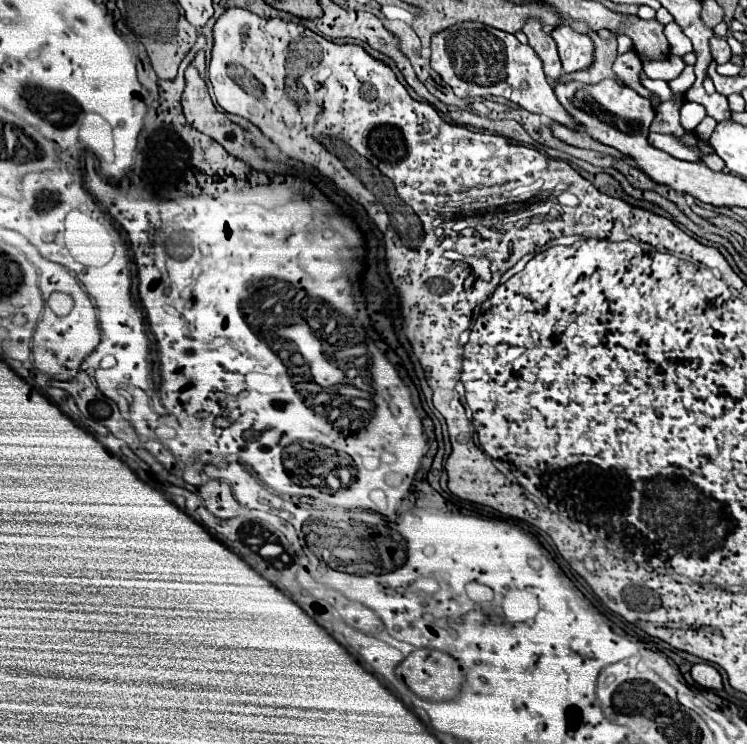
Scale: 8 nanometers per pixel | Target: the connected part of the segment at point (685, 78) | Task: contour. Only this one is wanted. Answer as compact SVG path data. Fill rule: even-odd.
M687 65L676 79L669 82L669 85L675 94L685 93L693 85L694 81L694 65Z

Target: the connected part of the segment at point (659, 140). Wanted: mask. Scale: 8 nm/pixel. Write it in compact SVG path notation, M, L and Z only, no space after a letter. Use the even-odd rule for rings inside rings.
M650 133L648 141L652 143L652 147L656 147L656 149L660 149L660 151L666 151L668 155L672 155L672 157L676 157L676 159L682 159L682 161L694 161L694 163L696 163L696 161L702 161L700 155L698 155L692 147L684 145L680 139L672 137L672 135Z

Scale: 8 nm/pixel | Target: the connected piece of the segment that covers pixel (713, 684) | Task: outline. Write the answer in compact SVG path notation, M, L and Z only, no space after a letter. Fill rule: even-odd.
M698 663L692 667L692 679L706 687L706 689L712 689L712 691L720 691L722 689L722 677L718 673L716 667L712 667L710 663Z

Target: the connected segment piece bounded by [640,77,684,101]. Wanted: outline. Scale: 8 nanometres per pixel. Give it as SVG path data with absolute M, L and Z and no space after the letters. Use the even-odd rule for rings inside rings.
M640 77L640 83L642 83L646 89L650 89L650 91L658 93L662 101L666 101L666 99L684 101L684 95L672 95L672 91L670 91L670 87L668 87L668 83L666 83L666 81L652 81L652 79L648 79L648 77Z

